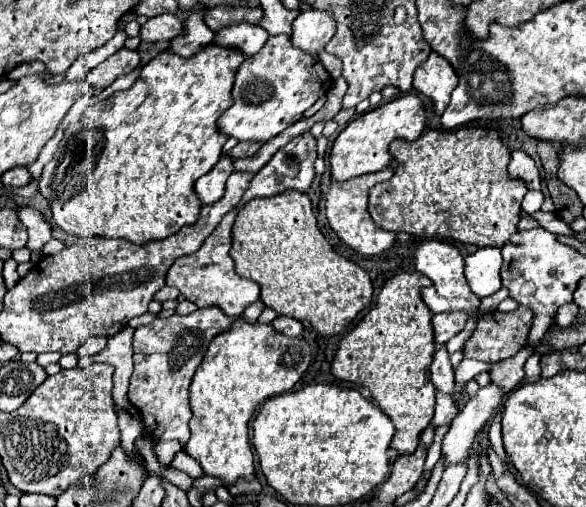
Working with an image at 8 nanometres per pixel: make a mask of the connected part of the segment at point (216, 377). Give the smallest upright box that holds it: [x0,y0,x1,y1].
[184,318,310,486]

